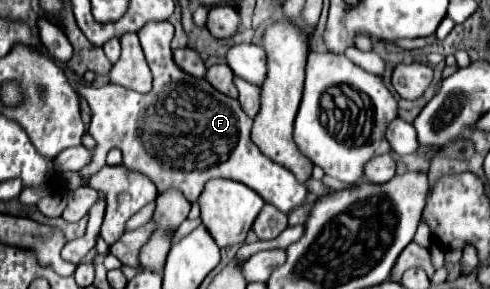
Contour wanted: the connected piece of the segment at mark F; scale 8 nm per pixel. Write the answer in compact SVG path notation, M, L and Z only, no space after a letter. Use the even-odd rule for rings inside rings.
M147 22L139 32L139 42L147 64L153 72L153 88L147 94L123 88L119 84L105 84L101 88L81 86L81 96L91 108L89 134L97 142L91 150L91 162L79 170L83 180L89 180L105 166L107 152L119 148L123 152L123 166L149 176L157 190L165 190L155 200L153 220L157 229L149 242L141 248L139 260L147 270L161 272L167 252L171 248L171 234L181 226L191 210L189 200L197 200L205 182L211 178L233 178L253 188L265 202L275 204L281 212L289 214L295 206L303 204L307 196L305 184L297 182L289 170L275 164L251 142L253 120L241 110L239 102L217 92L205 78L195 78L183 72L171 52L175 28L171 22ZM189 86L191 86L191 112L189 112ZM143 118L143 124L141 124ZM175 190L187 194L187 198Z

